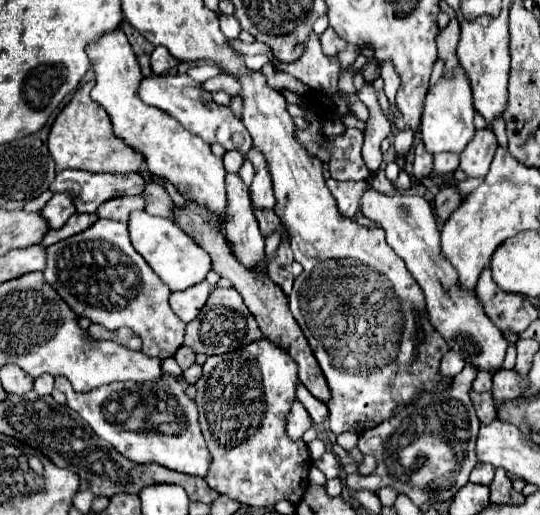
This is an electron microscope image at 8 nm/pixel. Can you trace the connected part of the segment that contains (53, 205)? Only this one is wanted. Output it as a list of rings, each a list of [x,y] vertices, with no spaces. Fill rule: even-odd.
[[[54,194],[46,206],[40,210],[42,218],[46,220],[46,224],[50,228],[60,228],[66,224],[66,220],[74,214],[76,210],[72,208],[72,200],[68,200],[68,196],[64,194]]]

